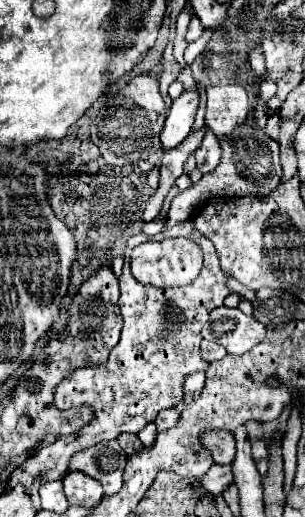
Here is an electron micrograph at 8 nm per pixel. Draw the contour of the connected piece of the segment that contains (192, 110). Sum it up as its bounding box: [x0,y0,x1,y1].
[161,89,199,149]

